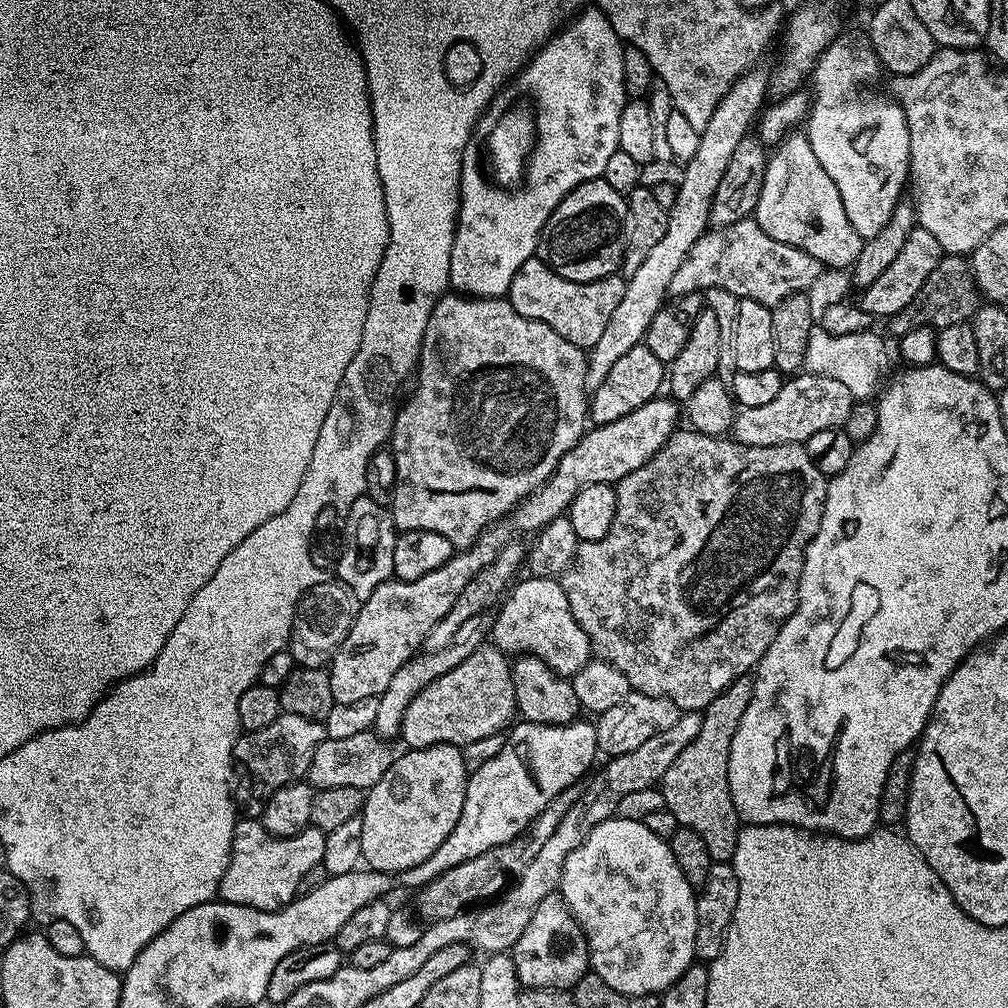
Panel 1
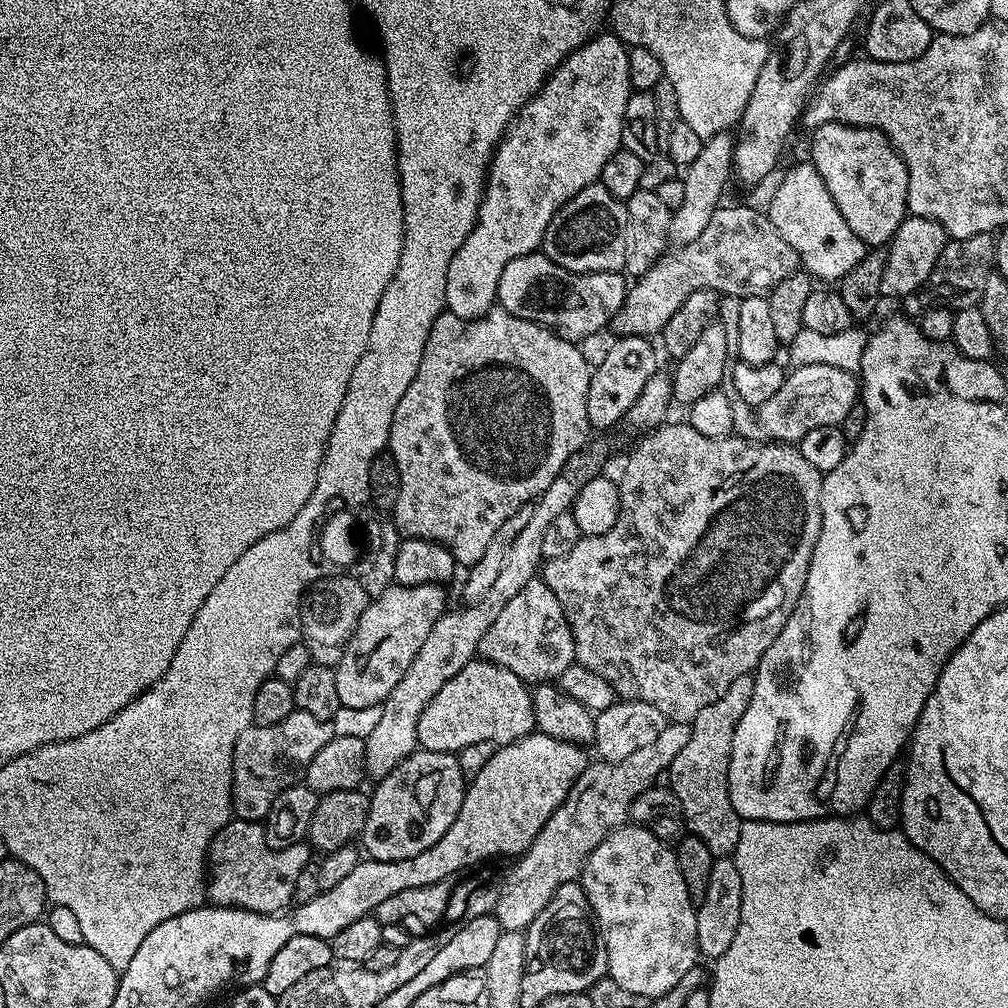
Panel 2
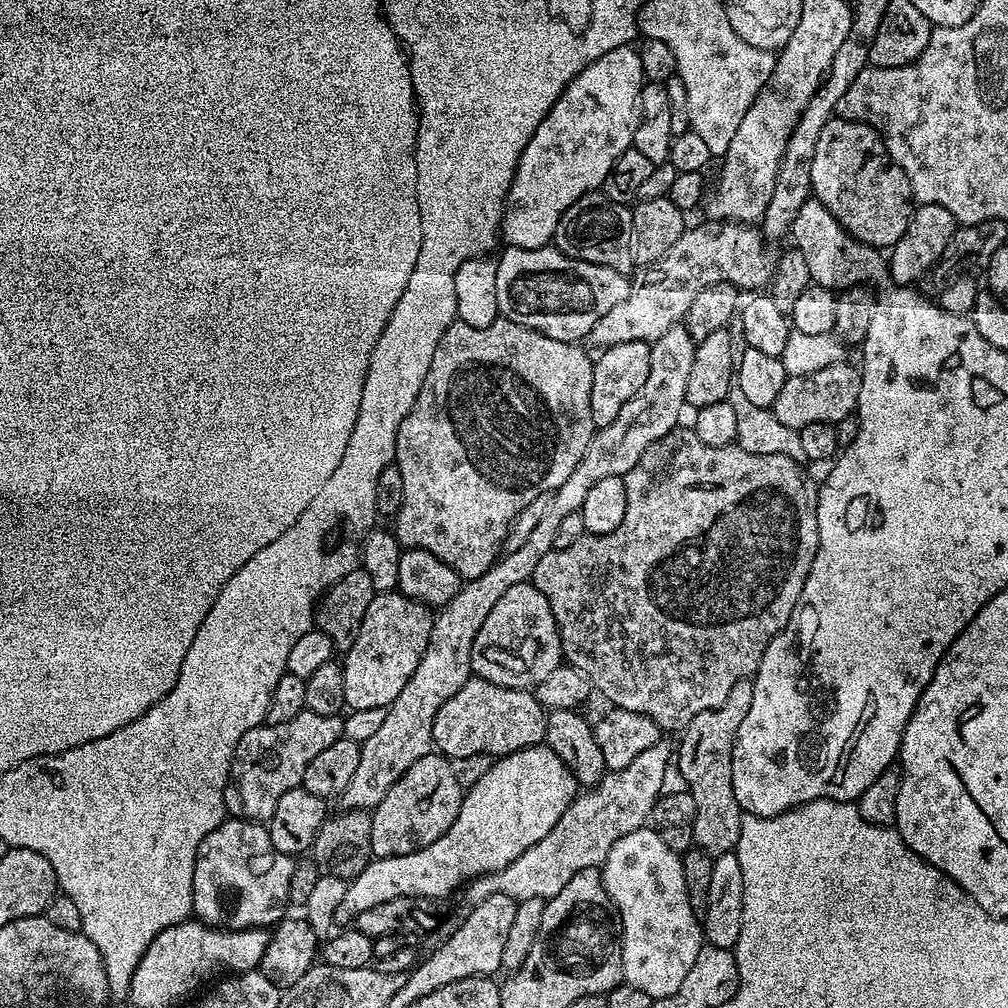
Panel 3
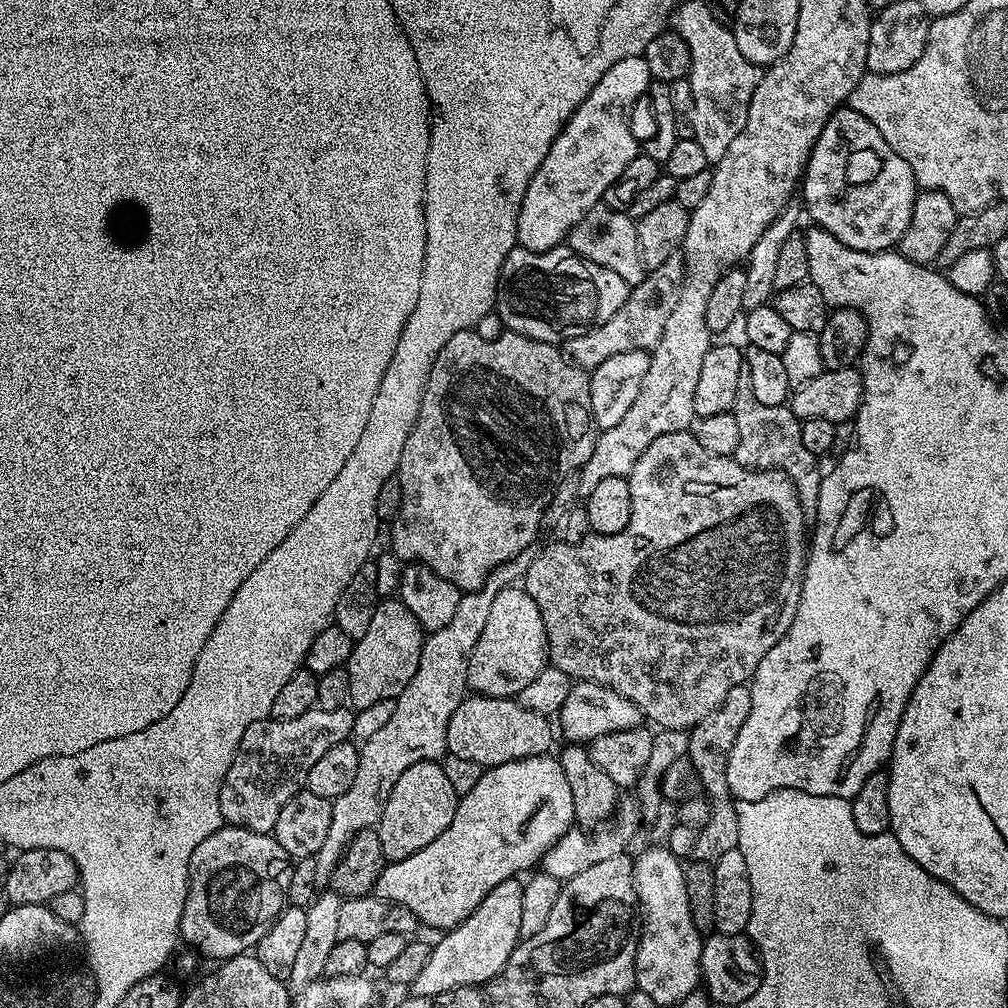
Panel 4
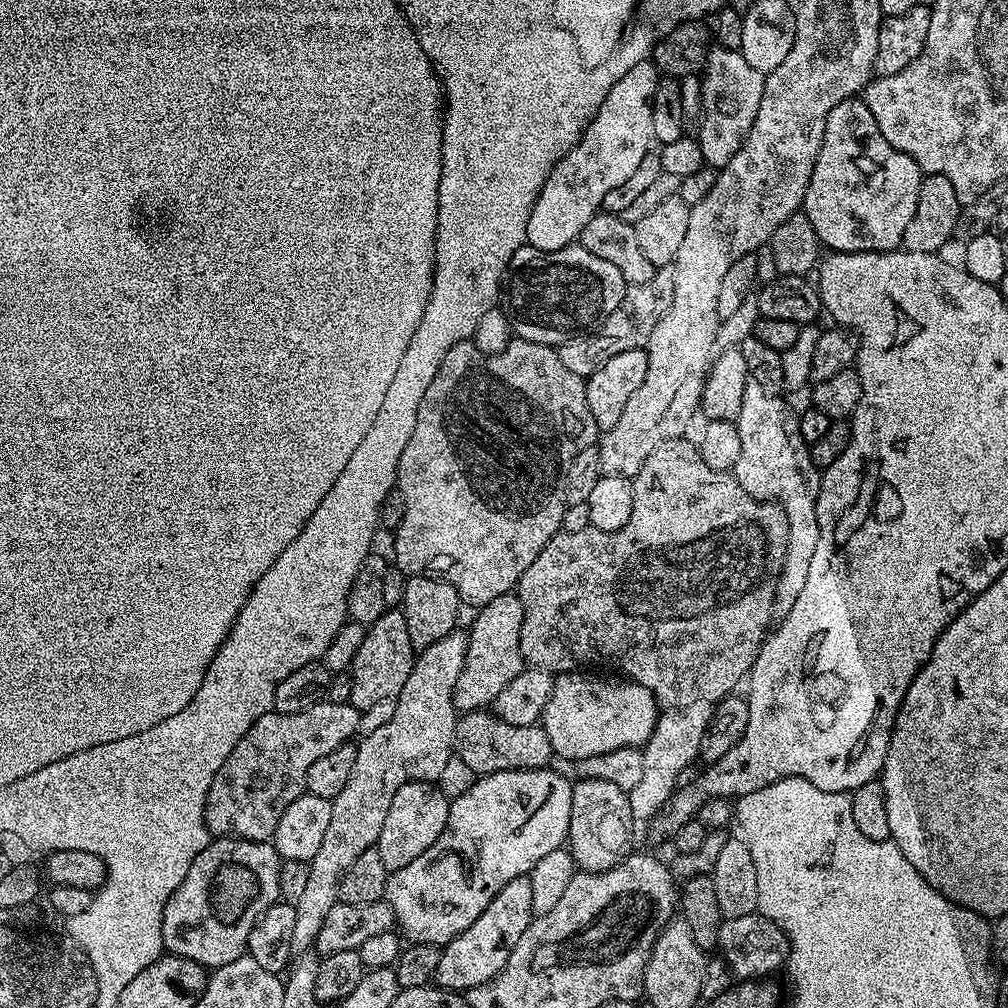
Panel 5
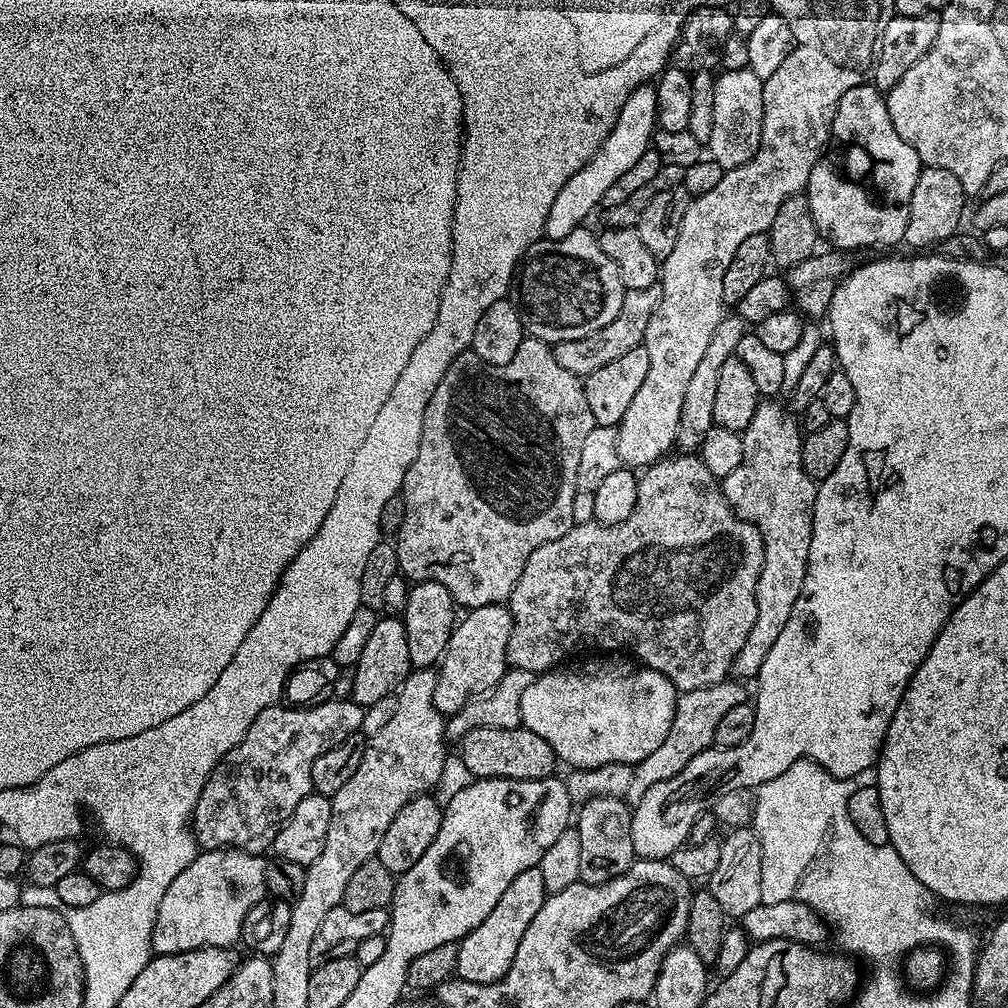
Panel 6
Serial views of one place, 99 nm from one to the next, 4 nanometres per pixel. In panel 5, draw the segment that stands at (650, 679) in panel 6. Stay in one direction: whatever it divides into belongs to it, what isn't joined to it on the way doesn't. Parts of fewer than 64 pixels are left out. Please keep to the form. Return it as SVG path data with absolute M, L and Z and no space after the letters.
M591 671L562 672L552 681L552 693L544 707L542 727L546 730L546 738L550 738L553 753L557 757L565 756L569 762L575 762L582 758L590 758L594 754L610 754L610 750L640 748L647 744L658 715L654 694L650 694L646 686L633 680L611 680L608 676L591 676L588 672Z

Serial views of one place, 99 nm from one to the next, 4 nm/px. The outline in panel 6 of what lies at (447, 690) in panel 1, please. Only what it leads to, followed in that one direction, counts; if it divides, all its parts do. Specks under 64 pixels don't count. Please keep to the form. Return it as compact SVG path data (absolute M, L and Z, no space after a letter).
M479 728L470 730L458 742L458 755L470 774L481 780L546 780L558 768L550 742L538 738L529 728Z

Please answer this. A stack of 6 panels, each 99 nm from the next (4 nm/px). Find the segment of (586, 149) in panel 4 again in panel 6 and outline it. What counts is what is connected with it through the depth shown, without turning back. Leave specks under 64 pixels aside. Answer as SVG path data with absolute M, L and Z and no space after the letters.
M646 83L626 98L626 106L622 106L610 134L590 162L571 176L566 186L562 186L558 198L554 198L554 206L550 206L550 214L546 214L544 236L549 240L561 240L575 228L581 227L584 219L596 207L599 209L603 205L606 190L610 190L610 186L614 186L614 182L618 182L618 178L622 178L622 174L626 174L626 170L630 170L630 166L634 166L634 162L649 151L657 128L656 90L651 83Z

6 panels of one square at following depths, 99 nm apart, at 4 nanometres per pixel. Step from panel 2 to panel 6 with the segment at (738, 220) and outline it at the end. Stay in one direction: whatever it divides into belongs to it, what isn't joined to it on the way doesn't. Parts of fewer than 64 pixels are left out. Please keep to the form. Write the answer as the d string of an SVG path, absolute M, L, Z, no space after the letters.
M659 283L646 286L646 290L625 291L622 298L622 310L618 310L618 318L614 318L614 322L602 326L602 330L586 338L574 338L552 345L554 358L558 358L558 366L570 370L570 374L583 378L594 374L594 370L606 366L606 362L614 362L614 358L620 357L621 354L641 347L646 334L646 326L650 326L650 318L654 318L654 310L660 305L661 298L662 290Z

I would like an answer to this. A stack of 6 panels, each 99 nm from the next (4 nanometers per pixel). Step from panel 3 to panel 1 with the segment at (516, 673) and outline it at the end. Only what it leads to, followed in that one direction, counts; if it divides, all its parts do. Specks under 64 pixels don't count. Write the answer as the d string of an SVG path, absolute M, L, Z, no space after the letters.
M533 575L527 579L517 579L508 588L499 605L500 613L496 620L494 616L490 624L491 643L505 654L527 654L542 658L542 662L546 662L546 666L550 666L558 675L571 678L594 656L586 638L586 630L578 626L559 579Z

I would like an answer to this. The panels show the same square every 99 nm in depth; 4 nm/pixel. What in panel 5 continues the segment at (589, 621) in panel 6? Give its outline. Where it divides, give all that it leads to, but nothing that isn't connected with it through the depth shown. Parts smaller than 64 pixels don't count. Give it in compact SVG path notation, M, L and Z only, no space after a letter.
M681 438L681 439L679 439L679 440L667 440L667 441L666 441L666 442L662 442L662 446L658 446L658 447L657 447L657 448L656 448L656 449L654 449L654 454L650 454L650 458L646 458L646 462L645 462L645 463L644 463L644 465L643 465L643 466L642 466L642 470L638 470L638 474L637 474L637 475L636 475L636 476L634 476L634 477L631 477L631 481L632 481L632 489L633 489L633 490L634 490L634 511L633 511L633 512L631 512L631 513L630 513L630 522L626 522L626 526L622 526L622 530L618 530L618 531L617 531L617 532L603 532L603 531L602 531L602 530L598 530L598 529L597 529L597 528L593 528L593 527L591 527L591 526L589 526L589 527L587 527L587 528L583 528L583 529L582 529L582 530L578 530L578 531L577 531L577 532L565 532L565 531L563 531L563 530L561 530L561 531L559 531L559 532L557 532L557 534L556 534L556 536L555 536L555 537L554 537L554 538L550 538L550 542L546 542L546 546L545 546L545 547L544 547L544 548L543 548L543 549L542 549L542 551L540 551L540 553L539 553L539 554L538 554L538 558L534 558L534 562L530 562L530 566L526 566L526 570L525 570L525 571L524 571L524 573L523 573L523 574L522 574L522 578L521 578L521 579L520 579L520 583L519 583L519 585L518 585L518 595L519 595L519 597L520 597L520 601L521 601L521 602L522 602L522 634L521 634L521 635L520 635L520 649L521 649L521 650L522 650L522 658L523 658L523 659L524 659L524 663L525 663L525 665L528 665L528 666L531 666L531 667L534 667L534 668L541 668L541 669L542 669L542 670L546 670L546 671L547 671L547 672L550 672L550 673L553 673L553 674L559 674L559 673L562 673L562 672L575 672L575 671L577 671L577 670L580 670L580 669L583 669L583 668L584 668L584 667L585 667L585 666L592 666L592 665L588 665L588 664L613 664L613 666L614 666L614 667L616 667L616 668L621 668L621 670L622 670L622 671L624 671L624 672L621 672L621 673L623 673L623 675L624 675L624 676L625 676L625 677L627 677L627 679L629 679L629 680L633 680L633 681L634 681L634 682L638 682L638 683L639 683L639 684L641 684L641 685L642 685L642 686L646 686L646 690L650 690L650 694L654 694L654 698L655 698L655 699L656 699L656 702L657 702L657 705L660 705L660 706L663 706L663 707L664 707L664 708L665 708L665 709L668 709L668 710L675 710L675 709L678 709L678 708L685 708L685 707L686 707L686 706L694 706L694 704L695 704L695 703L696 703L696 702L706 702L706 703L707 703L707 704L710 704L710 705L715 705L715 703L716 703L716 701L717 701L717 700L723 700L723 699L724 699L724 697L725 697L725 696L727 696L727 695L729 695L729 694L732 694L732 693L735 693L735 692L736 692L736 691L737 691L737 689L739 689L739 688L736 688L736 687L738 687L738 686L739 686L739 684L740 684L740 687L741 687L741 684L742 684L742 681L743 681L743 680L744 680L744 679L745 679L745 677L747 677L747 675L748 675L748 673L749 673L749 672L751 672L751 670L752 670L752 667L753 667L753 666L754 666L754 662L755 662L755 661L756 661L756 655L758 655L758 654L759 654L759 653L760 653L760 647L762 647L762 645L764 645L764 641L765 641L765 639L766 639L766 637L767 637L767 635L768 635L768 633L769 633L769 631L770 631L770 629L771 629L771 628L772 628L772 627L773 627L773 624L774 624L774 617L773 617L773 615L772 615L772 607L773 607L773 606L774 606L774 594L775 594L775 593L776 593L776 583L777 583L777 582L778 582L778 578L779 578L779 577L780 577L780 571L781 571L781 570L782 570L782 566L783 566L783 565L784 565L784 555L785 555L785 554L786 554L786 542L787 542L787 541L788 541L788 519L787 519L787 518L786 518L786 514L785 514L785 513L784 513L784 511L783 511L783 510L782 510L782 506L781 506L781 505L780 505L780 504L778 504L778 503L775 503L775 502L769 502L769 501L766 501L766 500L756 500L756 499L755 499L755 498L754 498L754 497L752 497L752 496L751 496L751 495L750 495L750 494L746 494L746 490L742 490L742 486L738 486L738 482L737 482L737 481L736 481L736 477L735 477L735 475L733 475L733 473L732 473L732 472L723 472L723 471L722 471L722 470L710 470L710 466L706 466L706 462L702 462L702 454L701 454L701 453L700 453L700 449L699 449L699 447L697 447L697 445L696 445L696 444L695 444L695 443L693 443L693 441L692 441L692 444L691 444L691 442L690 442L690 441L688 441L688 438Z

